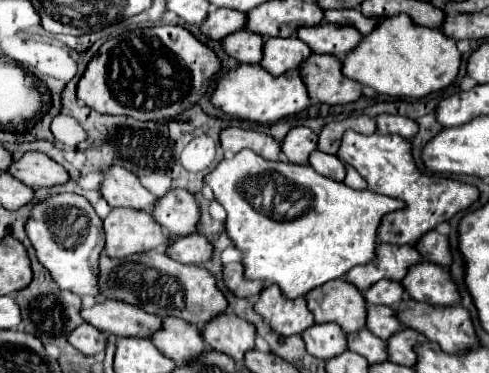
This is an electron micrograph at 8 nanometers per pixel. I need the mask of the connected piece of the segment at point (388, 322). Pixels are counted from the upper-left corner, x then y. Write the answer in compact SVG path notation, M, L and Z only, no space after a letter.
M369 305L367 307L367 329L381 339L389 339L403 329L403 323L397 319L397 311L387 305Z

